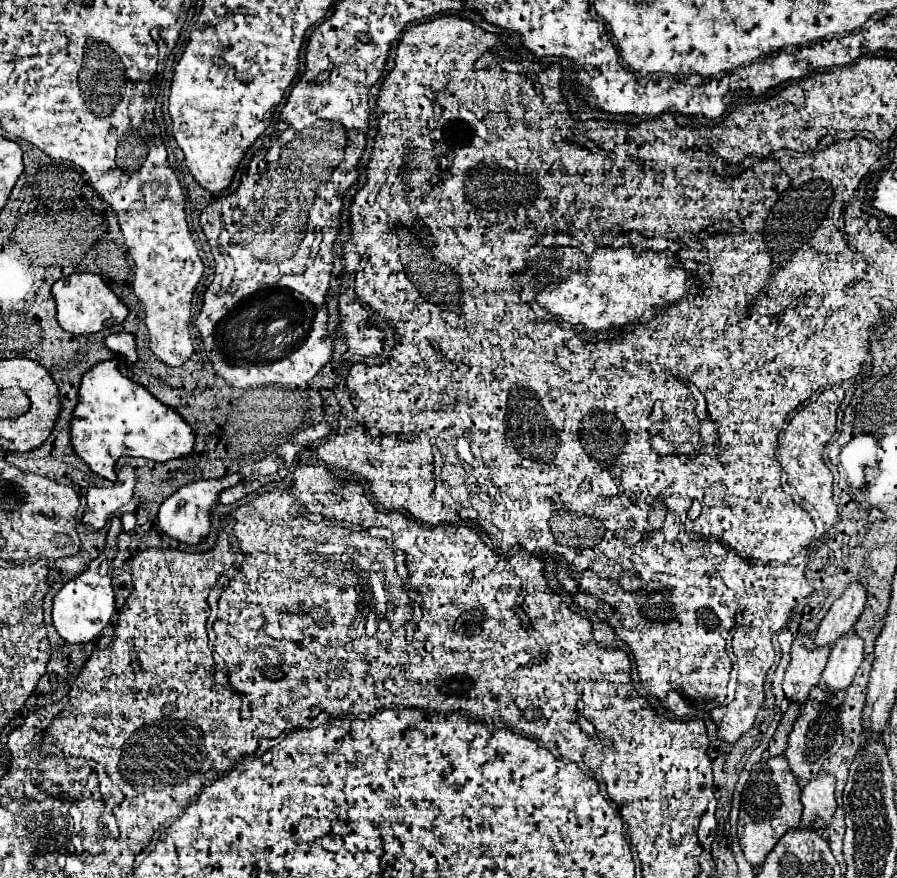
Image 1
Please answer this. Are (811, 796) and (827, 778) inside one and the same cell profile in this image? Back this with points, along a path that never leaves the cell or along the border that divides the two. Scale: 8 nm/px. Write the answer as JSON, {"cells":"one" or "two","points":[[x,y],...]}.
{"cells":"one","points":[[820,788]]}

